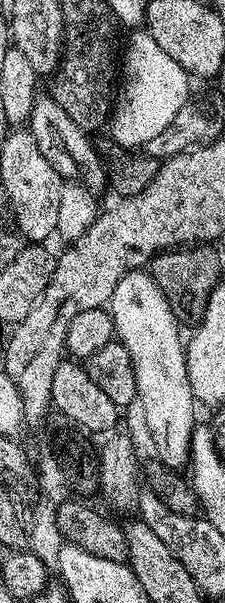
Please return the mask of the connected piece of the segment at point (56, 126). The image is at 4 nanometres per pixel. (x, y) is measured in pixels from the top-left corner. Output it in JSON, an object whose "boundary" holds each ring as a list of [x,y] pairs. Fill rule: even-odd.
{"boundary":[[[41,92],[36,95],[32,112],[27,121],[28,131],[34,134],[41,154],[49,158],[49,162],[59,175],[67,180],[80,180],[80,183],[93,193],[100,193],[103,184],[107,182],[107,170],[104,170],[101,160],[88,136],[83,129],[71,118],[61,106],[57,105],[48,93]]]}

